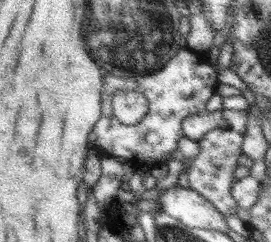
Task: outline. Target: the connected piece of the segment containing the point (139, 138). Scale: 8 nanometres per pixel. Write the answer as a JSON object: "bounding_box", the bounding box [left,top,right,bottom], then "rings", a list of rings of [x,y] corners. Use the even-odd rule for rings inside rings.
{"bounding_box":[89,47,219,165],"rings":[[[187,47],[177,48],[176,54],[158,71],[140,75],[139,77],[118,77],[110,74],[103,76],[103,89],[101,90],[101,112],[100,119],[92,127],[89,133],[89,141],[95,144],[95,148],[107,156],[124,157],[130,163],[138,165],[140,163],[157,165],[170,161],[170,154],[178,150],[178,141],[184,136],[182,131],[182,120],[192,114],[202,114],[206,110],[206,102],[216,94],[219,81],[212,64],[206,59],[205,55],[197,51],[192,51]],[[136,90],[148,99],[148,113],[134,125],[124,125],[120,123],[113,114],[113,109],[108,108],[112,105],[112,98],[116,91]]]}

